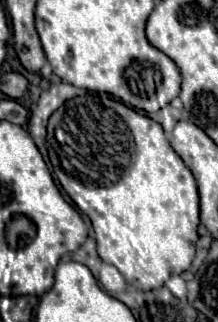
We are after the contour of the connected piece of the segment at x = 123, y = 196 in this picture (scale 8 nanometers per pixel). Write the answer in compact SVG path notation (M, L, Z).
M86 91L52 113L48 123L48 157L66 195L90 217L98 256L104 263L114 265L130 287L140 291L160 289L172 275L190 269L200 225L196 181L156 121L108 95Z

